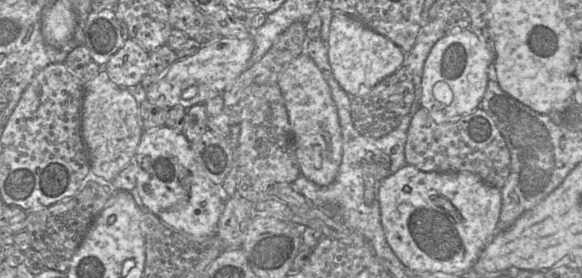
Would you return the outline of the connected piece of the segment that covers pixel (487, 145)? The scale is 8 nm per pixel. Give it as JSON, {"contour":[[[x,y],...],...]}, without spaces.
{"contour":[[[420,107],[412,117],[405,144],[406,163],[424,172],[469,172],[501,189],[510,174],[510,152],[492,118],[480,107],[455,121],[437,122]]]}

